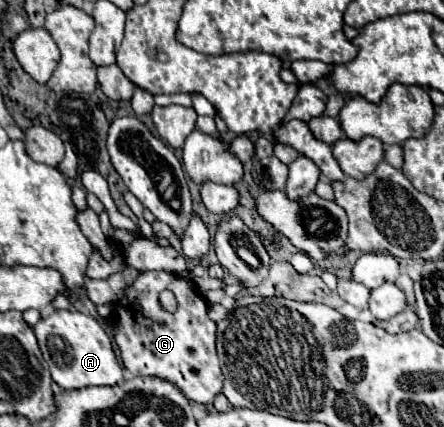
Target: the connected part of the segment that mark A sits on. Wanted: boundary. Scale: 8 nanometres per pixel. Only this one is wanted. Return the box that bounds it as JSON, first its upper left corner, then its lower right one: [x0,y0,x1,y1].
[33,310,123,390]

